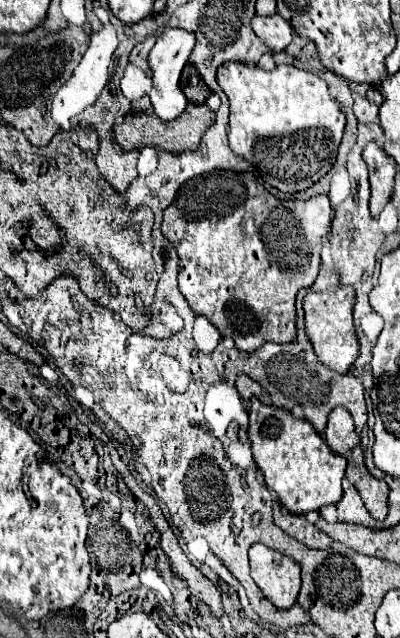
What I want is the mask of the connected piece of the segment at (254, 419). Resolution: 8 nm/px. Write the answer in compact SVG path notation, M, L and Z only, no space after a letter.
M252 399L248 411L248 437L252 443L252 453L258 469L264 473L264 481L270 489L274 489L280 497L280 503L292 513L310 513L318 511L326 505L336 505L342 499L342 479L346 471L346 459L326 445L326 441L316 433L316 429L306 419L296 419L286 409L274 409L262 405L258 399Z

